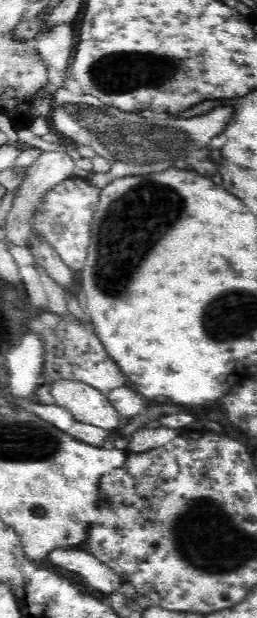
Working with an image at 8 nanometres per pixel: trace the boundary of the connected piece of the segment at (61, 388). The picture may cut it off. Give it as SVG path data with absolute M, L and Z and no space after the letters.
M70 379L52 381L50 384L55 404L64 406L76 422L94 424L100 428L116 428L120 417L106 394L86 382Z

